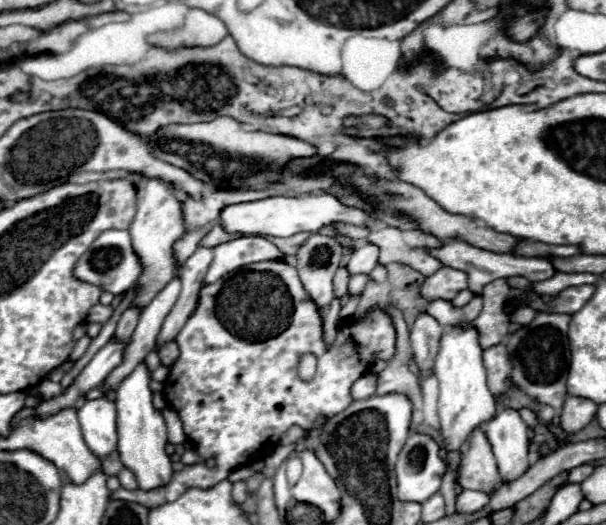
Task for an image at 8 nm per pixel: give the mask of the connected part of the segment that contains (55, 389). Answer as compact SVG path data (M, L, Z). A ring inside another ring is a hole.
M40 382L40 394L42 398L54 398L62 392L62 386L56 382Z

